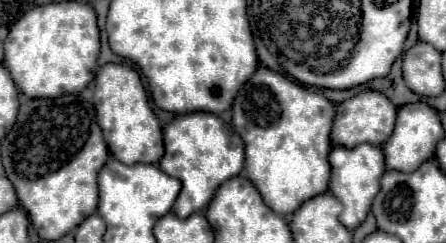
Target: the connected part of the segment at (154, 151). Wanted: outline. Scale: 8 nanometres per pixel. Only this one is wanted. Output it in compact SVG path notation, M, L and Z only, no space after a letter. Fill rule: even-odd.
M107 63L95 77L95 109L97 123L103 129L103 137L109 151L121 163L157 163L163 157L163 129L149 107L149 99L141 81L141 75L127 65Z

